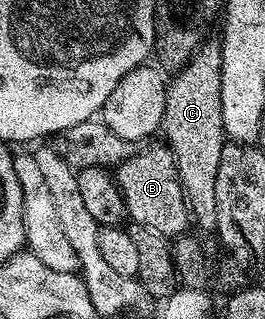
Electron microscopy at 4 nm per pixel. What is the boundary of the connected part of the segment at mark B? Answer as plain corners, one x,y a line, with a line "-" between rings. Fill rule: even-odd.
147,144
147,149
139,148
128,160
116,169
116,180
122,197
126,201
129,220
136,225
152,227
167,239
178,239
189,225
192,225
190,206
186,203
186,193
178,179
176,163
165,144

